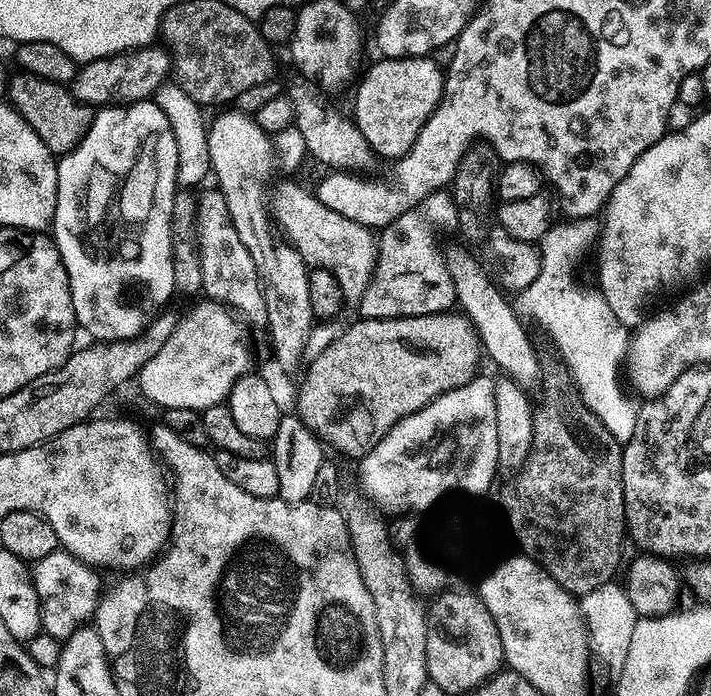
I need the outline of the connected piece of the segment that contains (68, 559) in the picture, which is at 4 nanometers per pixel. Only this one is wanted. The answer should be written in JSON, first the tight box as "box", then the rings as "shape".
{"box":[34,550,102,642],"shape":[[[57,550],[46,554],[46,558],[35,561],[34,579],[36,589],[38,590],[38,598],[40,599],[40,623],[43,631],[61,642],[68,639],[70,634],[74,634],[79,628],[85,627],[95,617],[96,608],[100,605],[102,597],[102,587],[100,588],[101,573],[93,568],[91,564],[83,564],[74,554]]]}

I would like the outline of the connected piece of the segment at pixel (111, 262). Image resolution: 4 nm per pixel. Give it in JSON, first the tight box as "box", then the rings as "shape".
{"box":[50,99,178,341],"shape":[[[155,99],[140,100],[127,106],[104,106],[93,115],[90,130],[82,138],[82,142],[72,152],[59,157],[56,165],[56,209],[50,225],[50,235],[56,241],[56,249],[66,266],[66,274],[70,282],[70,294],[74,302],[74,314],[77,325],[89,332],[93,341],[110,341],[132,339],[140,335],[153,319],[159,316],[171,296],[176,292],[176,275],[174,274],[174,237],[172,235],[172,210],[176,201],[178,185],[178,142],[174,142],[174,134],[170,130],[170,122],[166,122],[166,114],[156,105]]]}

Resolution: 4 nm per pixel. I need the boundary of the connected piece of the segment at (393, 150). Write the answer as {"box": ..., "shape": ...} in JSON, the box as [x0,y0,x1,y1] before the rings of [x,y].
{"box":[354,56,445,158],"shape":[[[407,56],[401,60],[380,58],[377,61],[369,66],[368,73],[366,68],[359,77],[360,85],[359,80],[355,85],[354,119],[358,130],[362,130],[362,138],[366,138],[377,157],[399,158],[414,146],[422,126],[440,105],[445,73],[428,56]]]}

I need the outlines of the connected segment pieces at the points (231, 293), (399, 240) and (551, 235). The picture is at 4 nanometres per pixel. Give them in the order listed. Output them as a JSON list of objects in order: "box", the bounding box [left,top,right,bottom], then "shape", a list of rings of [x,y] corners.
[{"box":[193,188,265,316],"shape":[[[212,188],[200,196],[198,194],[196,203],[193,235],[199,248],[203,282],[201,291],[204,294],[207,293],[209,299],[228,305],[235,311],[240,310],[248,316],[264,315],[265,300],[260,279],[254,267],[254,260],[233,226],[230,212],[226,207],[225,196],[220,193],[219,189]]]},{"box":[360,190,460,319],"shape":[[[448,190],[431,192],[419,210],[402,214],[394,222],[379,229],[375,270],[360,295],[363,319],[392,319],[395,316],[428,316],[449,311],[456,304],[454,282],[446,262],[442,244],[436,241],[436,228],[448,228],[457,223],[460,212]]]},{"box":[518,215,638,446],"shape":[[[599,215],[595,216],[574,216],[564,218],[564,221],[553,223],[552,229],[538,241],[538,251],[540,254],[540,273],[530,286],[526,286],[523,292],[519,293],[518,304],[523,315],[529,316],[532,320],[537,320],[550,335],[556,339],[556,344],[560,347],[559,359],[563,367],[572,373],[572,382],[580,392],[584,405],[596,415],[596,417],[614,434],[614,438],[622,446],[628,443],[630,434],[634,434],[634,422],[638,411],[637,401],[627,400],[624,392],[620,389],[619,380],[622,380],[622,365],[628,355],[628,345],[630,343],[629,329],[624,327],[618,318],[614,318],[614,310],[606,306],[606,298],[595,287],[587,288],[584,284],[576,281],[576,271],[580,268],[580,263],[584,260],[584,255],[590,253],[597,247],[600,238],[602,220]]]}]

